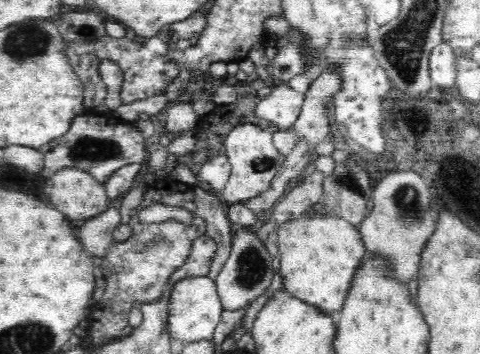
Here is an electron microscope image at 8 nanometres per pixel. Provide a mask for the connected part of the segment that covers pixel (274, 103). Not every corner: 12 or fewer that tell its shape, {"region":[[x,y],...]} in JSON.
{"region":[[270,81],[256,115],[277,129],[293,129],[303,94]]}

